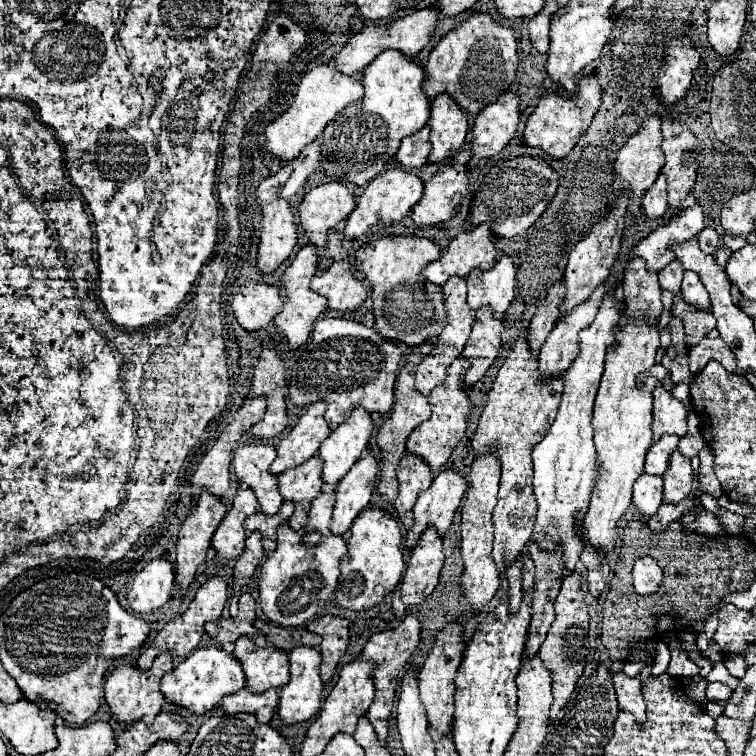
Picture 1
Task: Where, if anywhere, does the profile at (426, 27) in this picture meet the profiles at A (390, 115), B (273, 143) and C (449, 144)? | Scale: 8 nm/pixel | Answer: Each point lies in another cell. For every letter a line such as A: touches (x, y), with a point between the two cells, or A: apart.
A: touches (386, 50)
B: touches (342, 73)
C: apart

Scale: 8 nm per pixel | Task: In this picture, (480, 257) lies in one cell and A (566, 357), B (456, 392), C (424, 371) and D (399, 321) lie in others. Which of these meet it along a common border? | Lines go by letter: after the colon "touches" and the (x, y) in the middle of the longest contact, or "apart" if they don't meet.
A: apart
B: apart
C: touches (452, 276)
D: touches (424, 267)

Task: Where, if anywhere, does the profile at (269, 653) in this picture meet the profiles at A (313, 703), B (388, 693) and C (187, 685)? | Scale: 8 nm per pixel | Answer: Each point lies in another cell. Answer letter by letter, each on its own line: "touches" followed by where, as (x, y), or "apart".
A: touches (289, 671)
B: apart
C: touches (240, 667)

